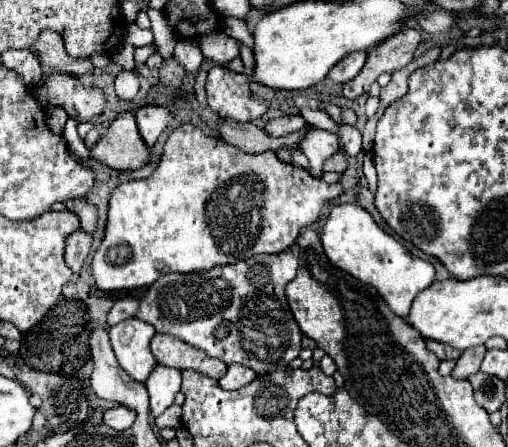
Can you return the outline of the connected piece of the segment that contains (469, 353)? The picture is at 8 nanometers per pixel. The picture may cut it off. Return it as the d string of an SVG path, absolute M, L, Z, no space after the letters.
M474 346L474 348L464 350L456 362L456 368L452 370L452 376L454 378L468 378L474 372L478 372L484 354L486 354L486 346Z

